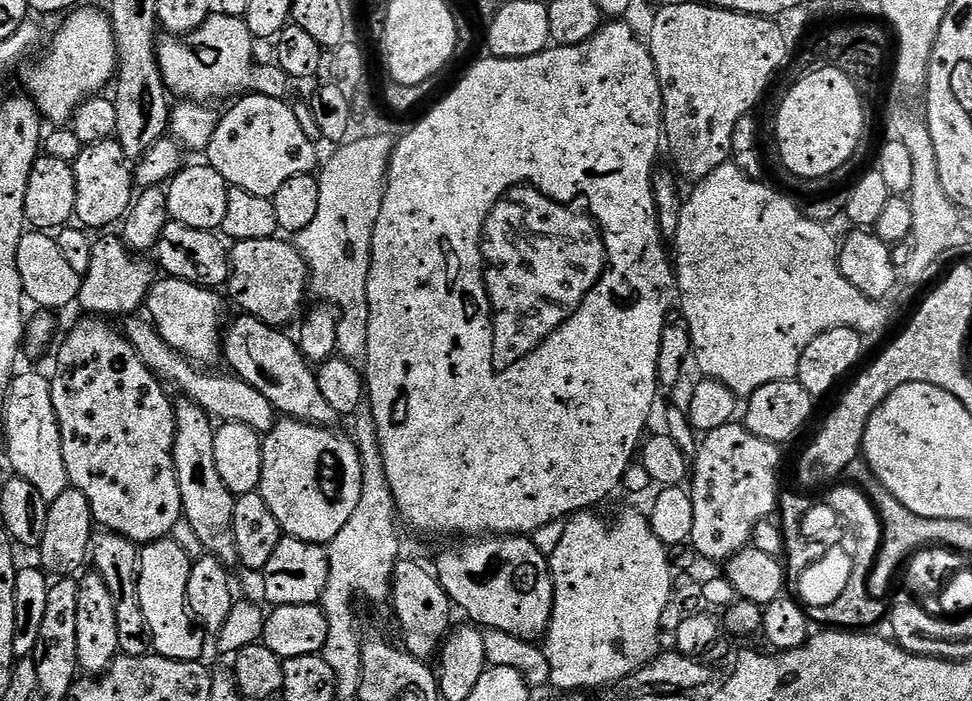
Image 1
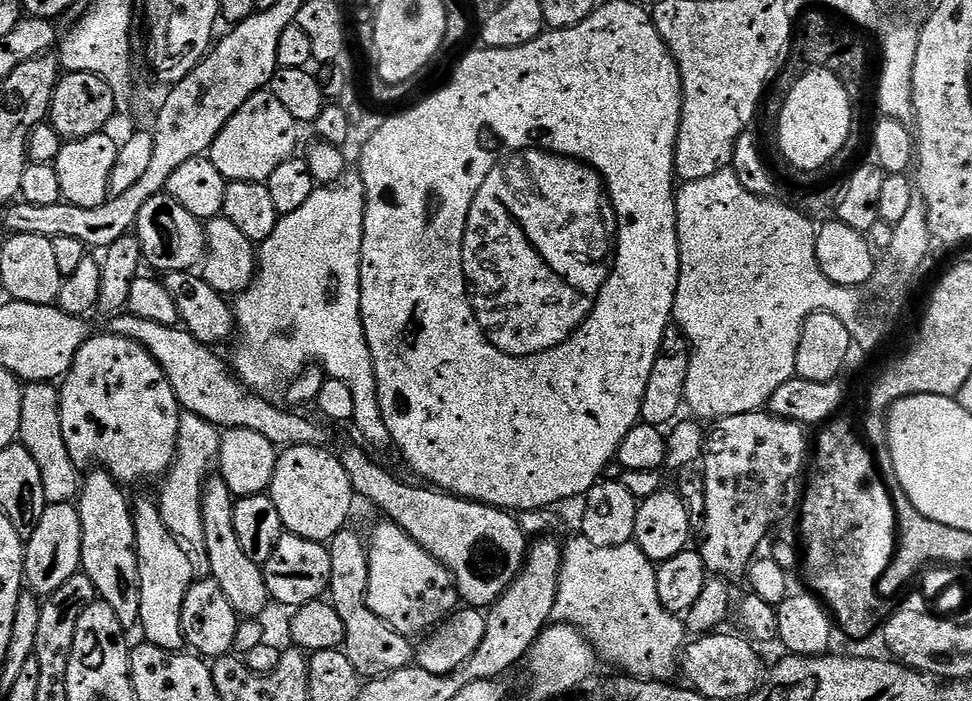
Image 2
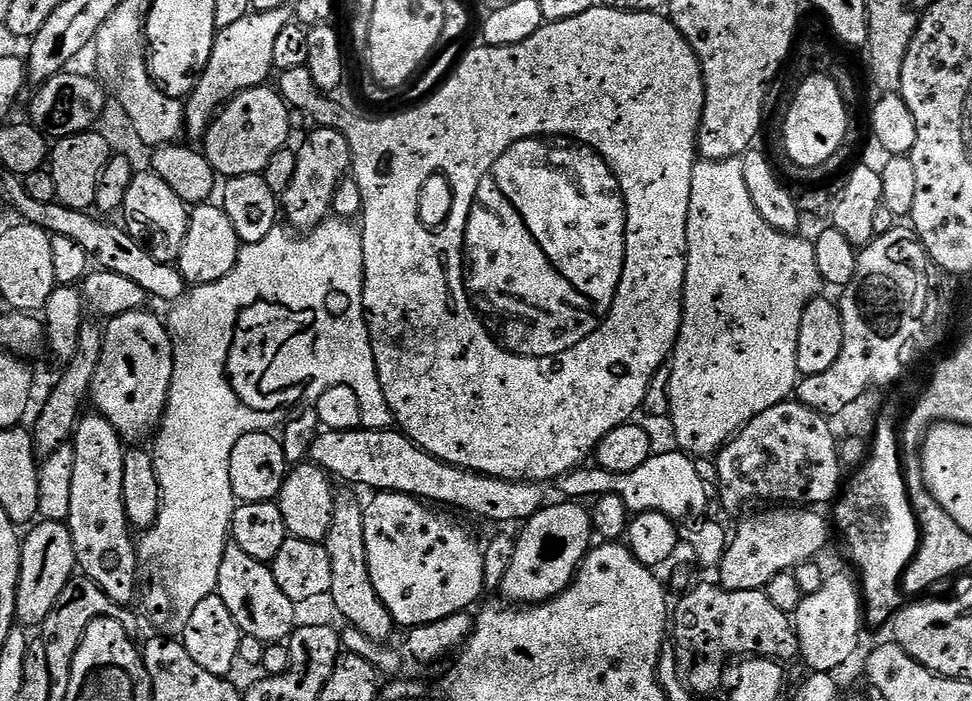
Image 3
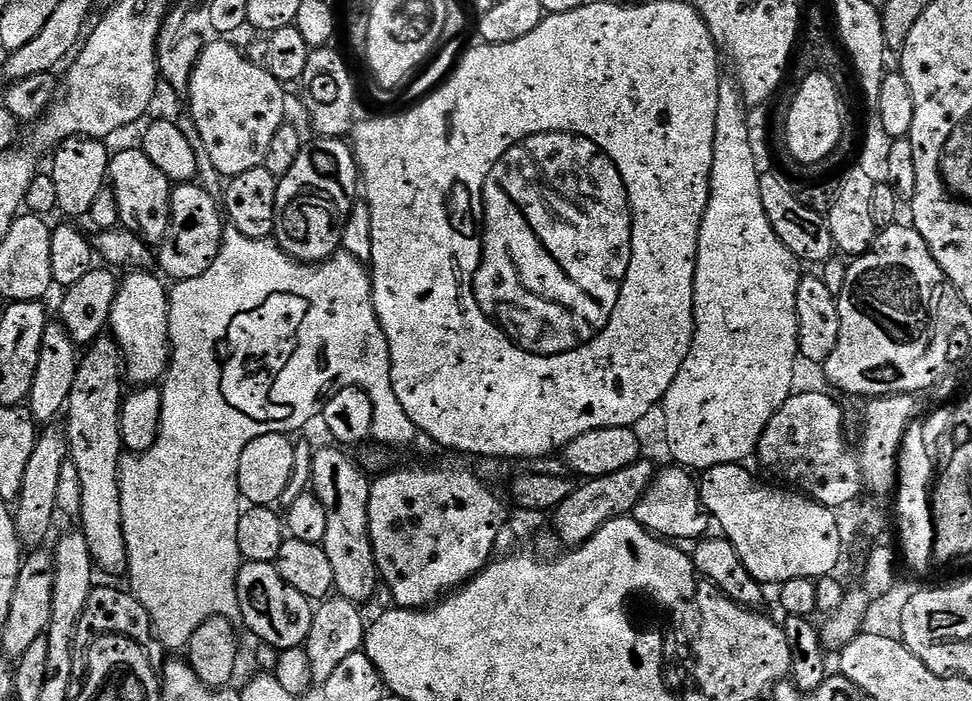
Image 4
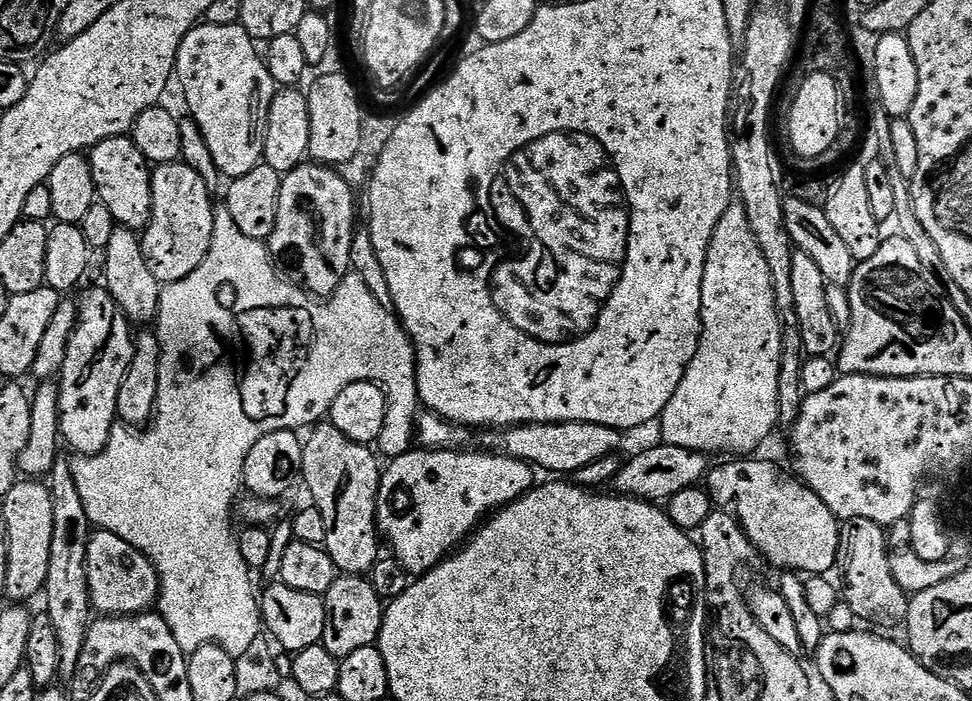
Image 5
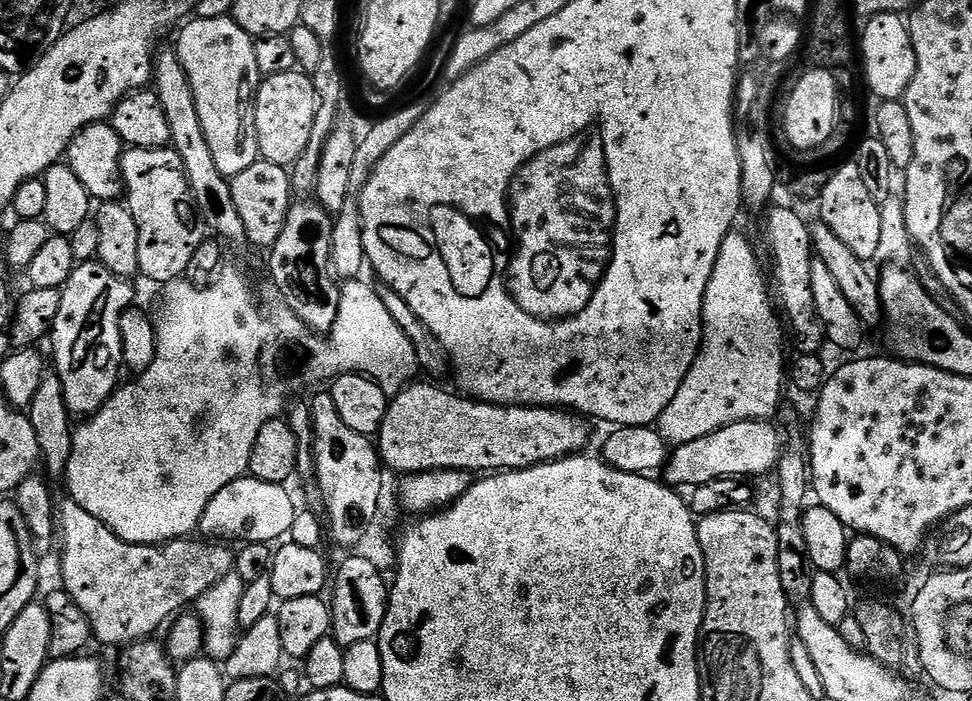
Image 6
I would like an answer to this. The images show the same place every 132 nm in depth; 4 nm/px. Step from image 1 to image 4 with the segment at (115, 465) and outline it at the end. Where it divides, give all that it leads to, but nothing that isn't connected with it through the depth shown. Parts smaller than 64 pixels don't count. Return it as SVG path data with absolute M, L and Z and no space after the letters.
M132 270L125 275L128 276L125 280L123 277L119 281L110 317L110 335L120 348L120 355L126 365L126 380L132 386L159 385L168 371L169 289L159 275L156 277L152 274L148 270Z

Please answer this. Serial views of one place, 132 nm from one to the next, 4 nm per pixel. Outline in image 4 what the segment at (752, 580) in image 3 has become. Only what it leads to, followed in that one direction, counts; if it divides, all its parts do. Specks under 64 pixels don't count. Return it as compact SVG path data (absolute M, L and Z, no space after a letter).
M724 463L703 469L698 483L704 509L722 528L744 568L764 585L831 575L844 552L833 509L811 497L762 484L745 465Z

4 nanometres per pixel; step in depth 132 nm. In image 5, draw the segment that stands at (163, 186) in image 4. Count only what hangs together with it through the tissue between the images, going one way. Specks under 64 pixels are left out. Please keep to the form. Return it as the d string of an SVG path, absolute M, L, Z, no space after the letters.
M131 135L115 136L98 142L87 153L87 158L96 187L97 201L106 206L106 210L110 210L117 225L133 230L147 228L152 217L152 168Z

